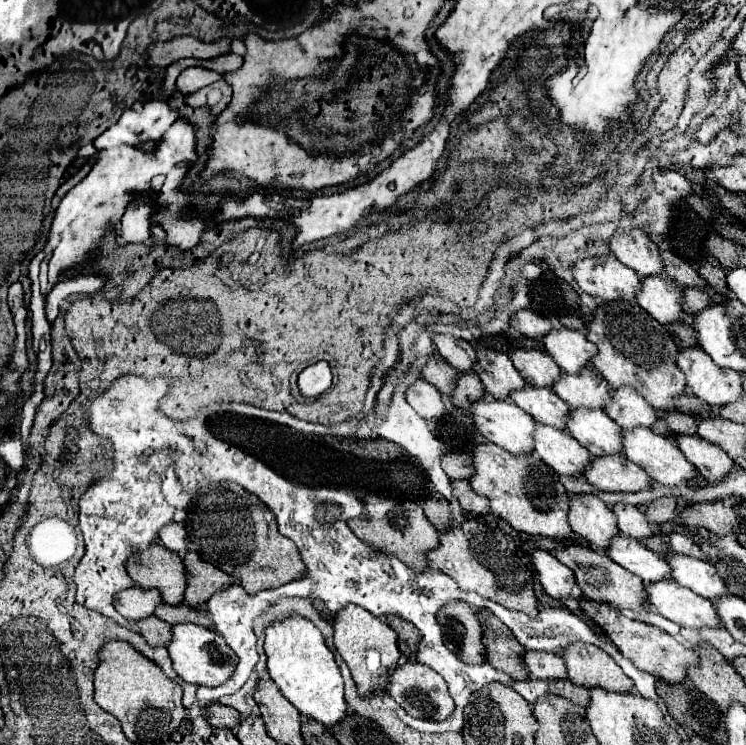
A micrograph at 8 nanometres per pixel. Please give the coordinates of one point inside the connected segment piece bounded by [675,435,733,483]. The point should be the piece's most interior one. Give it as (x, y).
(712, 462)

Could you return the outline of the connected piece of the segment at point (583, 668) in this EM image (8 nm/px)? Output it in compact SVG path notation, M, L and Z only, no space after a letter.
M567 645L561 653L569 679L583 687L603 687L607 691L633 691L633 681L621 671L621 667L595 645Z

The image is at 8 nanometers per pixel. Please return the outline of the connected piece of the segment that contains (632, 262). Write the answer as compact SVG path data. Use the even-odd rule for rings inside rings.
M637 227L619 229L619 237L611 237L611 253L641 277L663 273L657 245Z

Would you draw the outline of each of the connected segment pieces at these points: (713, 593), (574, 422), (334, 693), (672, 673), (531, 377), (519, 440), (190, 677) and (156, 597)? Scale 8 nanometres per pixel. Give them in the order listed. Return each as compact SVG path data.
M667 553L663 555L663 559L669 563L671 579L675 579L683 587L689 587L693 593L705 599L717 599L719 595L727 593L723 579L707 561L681 553Z
M571 409L567 431L591 455L611 455L621 451L621 429L601 409Z
M297 613L273 621L269 627L265 627L265 655L271 679L303 717L333 727L347 715L343 677L335 663L335 655L325 645L323 635L311 621Z
M579 597L577 599L577 605L581 611L585 611L593 621L597 621L601 625L601 629L605 631L605 635L617 645L617 649L635 661L635 665L643 671L649 671L669 683L681 683L683 677L685 677L685 665L687 663L695 663L697 657L695 657L695 651L693 649L685 649L681 643L677 643L669 633L665 633L663 629L659 627L653 627L649 623L643 623L643 621L633 621L633 619L627 619L623 617L613 605L607 605L607 603L597 603L597 601L591 601L587 597Z
M509 349L511 361L529 385L551 387L559 379L559 367L553 357L541 349Z
M487 397L477 399L471 403L471 417L475 429L487 441L515 455L533 451L535 419L523 413L523 409L519 409L513 401Z
M179 623L171 627L171 643L167 645L167 651L177 675L183 681L195 683L195 685L207 685L207 687L221 685L231 677L237 663L235 653L219 633L215 633L209 627L201 627L193 623Z
M133 585L131 589L123 589L123 593L117 593L115 597L115 609L131 621L139 621L153 615L159 603L161 593L157 589L139 589L137 585Z

